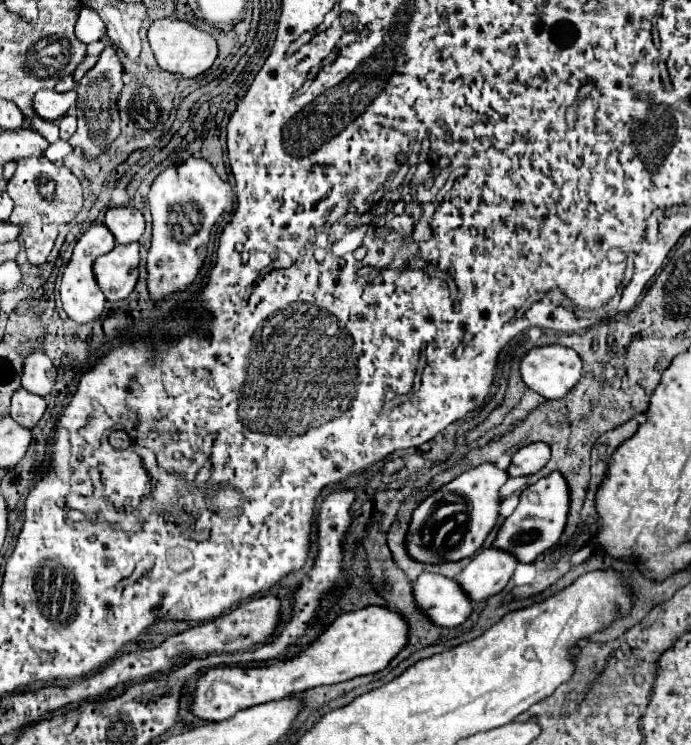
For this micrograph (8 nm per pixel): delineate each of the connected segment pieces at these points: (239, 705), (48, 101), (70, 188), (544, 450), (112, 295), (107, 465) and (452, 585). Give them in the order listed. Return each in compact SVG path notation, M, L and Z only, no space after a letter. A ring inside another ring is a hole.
M363 607L339 615L313 643L285 661L259 667L215 667L203 673L195 683L189 711L203 721L225 721L241 709L267 701L279 701L291 693L307 691L319 685L335 685L359 675L383 671L387 663L407 645L407 623L401 615L385 607Z
M53 89L39 91L35 95L31 107L37 111L39 117L43 117L47 121L57 121L75 107L75 99L77 99L75 91L69 91L69 93L57 93Z
M43 155L25 157L17 159L17 169L7 185L7 193L15 201L15 209L9 221L23 229L21 237L25 241L27 259L31 265L43 265L53 249L59 227L71 223L83 207L81 183L65 165L55 165Z
M531 443L527 447L521 447L513 457L511 465L507 469L509 477L527 477L537 473L545 463L549 461L551 449L545 443Z
M139 243L115 245L93 263L93 273L107 301L127 299L139 277Z
M105 441L99 449L91 449L91 463L99 463L107 499L117 505L117 509L125 511L137 505L149 491L151 479L145 473L135 448L111 449L111 445Z
M423 573L413 585L417 609L437 627L457 627L471 615L471 601L457 581Z

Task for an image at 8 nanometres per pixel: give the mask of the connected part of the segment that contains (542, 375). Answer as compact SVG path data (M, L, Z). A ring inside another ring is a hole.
M563 345L533 347L521 357L521 381L545 399L561 399L581 377L581 357Z

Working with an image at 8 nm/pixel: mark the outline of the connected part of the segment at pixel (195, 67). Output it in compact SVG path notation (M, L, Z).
M165 17L165 19L153 21L151 27L149 27L147 37L149 37L149 45L155 53L155 59L157 59L159 67L169 71L169 73L177 73L181 77L201 75L203 71L207 71L213 65L213 61L217 57L215 39L209 33L205 33L205 31L201 31L201 29L189 25L187 21L181 21L181 19Z

